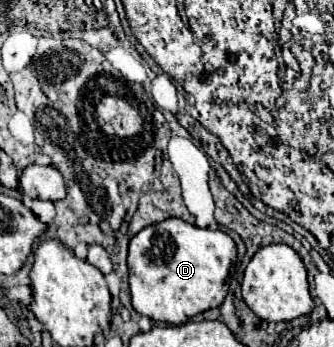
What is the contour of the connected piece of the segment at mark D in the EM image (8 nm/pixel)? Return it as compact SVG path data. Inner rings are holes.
M177 217L145 227L129 241L133 309L151 321L179 325L197 313L219 307L227 295L225 281L235 257L237 247L223 231L199 229Z

